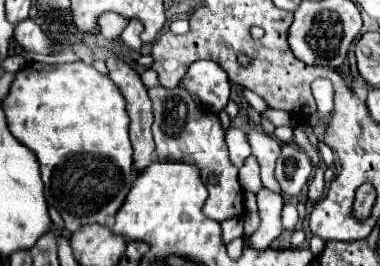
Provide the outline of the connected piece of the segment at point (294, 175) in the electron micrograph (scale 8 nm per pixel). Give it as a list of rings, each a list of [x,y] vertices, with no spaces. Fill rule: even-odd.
[[[289,143],[283,145],[277,161],[277,169],[275,169],[275,177],[281,185],[281,191],[287,195],[299,195],[305,183],[309,181],[311,169],[313,169],[311,159],[305,151]]]

